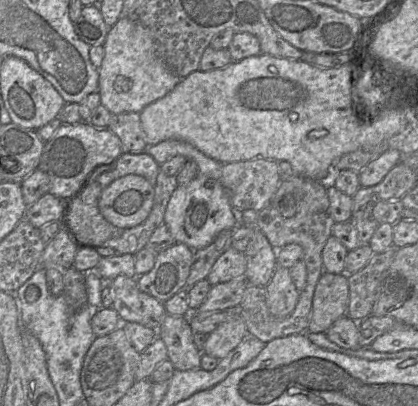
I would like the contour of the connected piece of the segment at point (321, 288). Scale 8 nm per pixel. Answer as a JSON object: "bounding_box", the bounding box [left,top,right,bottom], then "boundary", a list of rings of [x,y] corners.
{"bounding_box":[308,272,349,333],"boundary":[[[324,272],[317,282],[312,300],[312,311],[308,324],[308,332],[325,333],[340,317],[347,315],[349,306],[348,274],[332,274]]]}

